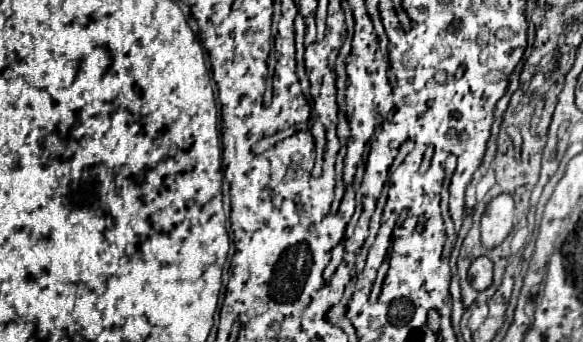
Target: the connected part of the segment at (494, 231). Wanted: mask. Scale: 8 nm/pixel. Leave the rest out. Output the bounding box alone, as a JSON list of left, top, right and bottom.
[481,194,515,248]

